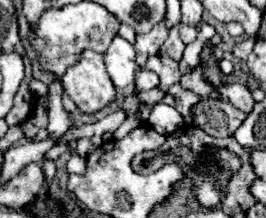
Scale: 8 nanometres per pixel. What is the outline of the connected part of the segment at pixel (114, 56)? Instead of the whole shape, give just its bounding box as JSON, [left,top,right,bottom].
[104,37,138,85]

